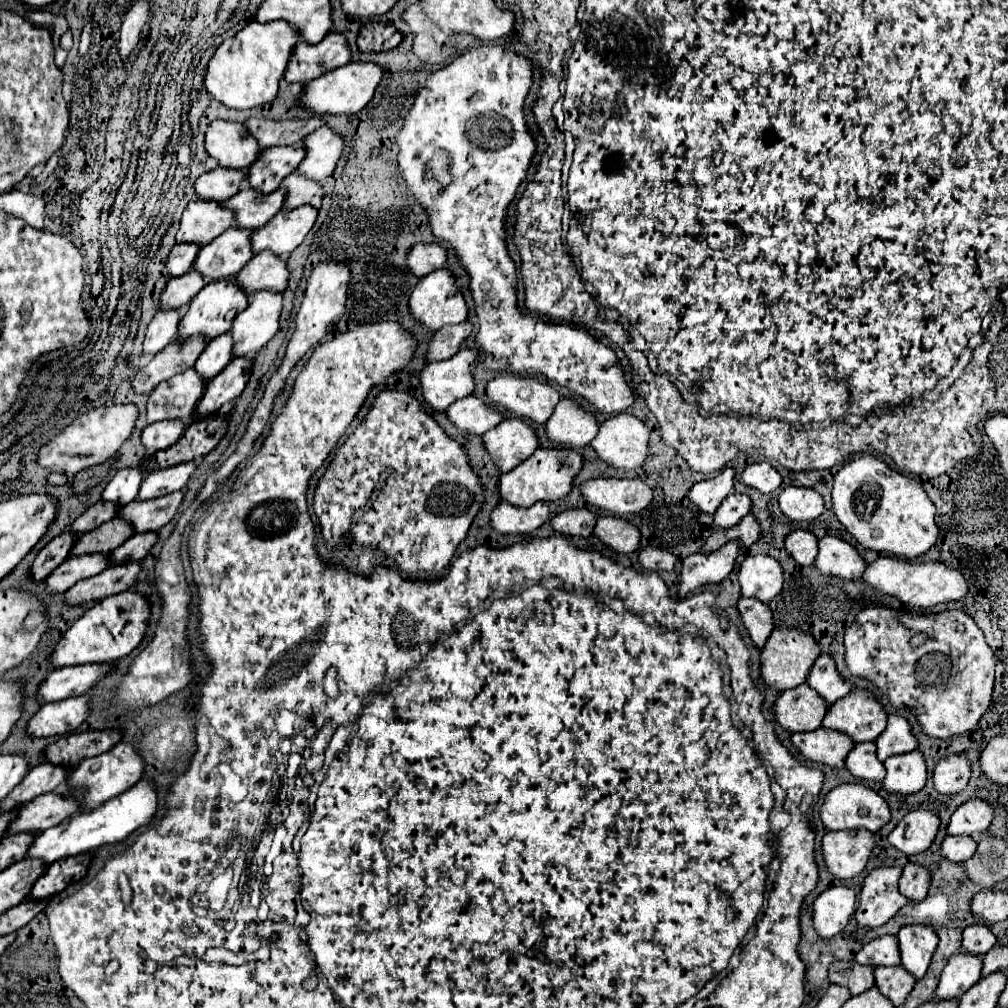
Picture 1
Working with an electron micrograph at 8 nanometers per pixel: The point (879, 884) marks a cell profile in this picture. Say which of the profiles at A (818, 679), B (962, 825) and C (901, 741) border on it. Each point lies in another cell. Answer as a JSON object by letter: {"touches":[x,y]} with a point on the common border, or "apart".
{"A":"apart","B":"apart","C":"apart"}

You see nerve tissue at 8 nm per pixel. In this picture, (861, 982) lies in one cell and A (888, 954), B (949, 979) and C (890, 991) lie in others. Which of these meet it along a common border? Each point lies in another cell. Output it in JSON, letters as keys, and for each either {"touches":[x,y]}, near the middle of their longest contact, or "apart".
{"A":{"touches":[864,964]},"B":"apart","C":{"touches":[874,977]}}

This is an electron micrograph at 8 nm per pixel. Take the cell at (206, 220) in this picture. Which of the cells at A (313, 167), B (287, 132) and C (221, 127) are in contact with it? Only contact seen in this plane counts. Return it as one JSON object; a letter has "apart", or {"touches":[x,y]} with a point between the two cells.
{"A":"apart","B":"apart","C":"apart"}

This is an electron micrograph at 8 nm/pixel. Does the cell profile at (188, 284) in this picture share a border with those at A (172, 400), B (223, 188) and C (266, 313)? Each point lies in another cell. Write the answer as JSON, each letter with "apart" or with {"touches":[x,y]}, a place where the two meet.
{"A":"apart","B":"apart","C":"apart"}

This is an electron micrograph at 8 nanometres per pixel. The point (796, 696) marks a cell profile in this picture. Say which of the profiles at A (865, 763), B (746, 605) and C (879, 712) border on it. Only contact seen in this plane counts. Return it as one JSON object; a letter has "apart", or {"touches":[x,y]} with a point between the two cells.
{"A":"apart","B":"apart","C":{"touches":[825,715]}}

